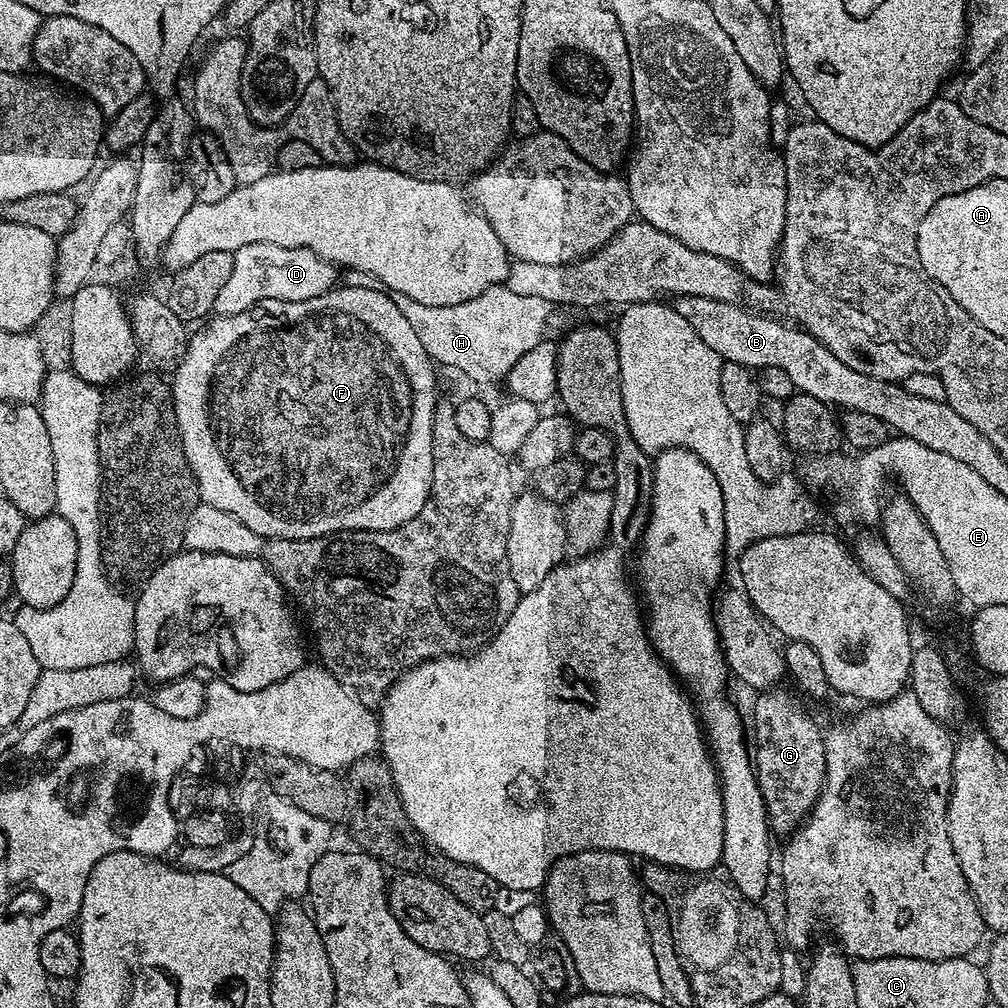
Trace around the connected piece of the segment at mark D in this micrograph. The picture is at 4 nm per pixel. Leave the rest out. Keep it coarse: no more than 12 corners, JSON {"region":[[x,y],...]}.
{"region":[[251,244],[214,298],[216,316],[263,300],[306,302],[337,283],[309,248]]}

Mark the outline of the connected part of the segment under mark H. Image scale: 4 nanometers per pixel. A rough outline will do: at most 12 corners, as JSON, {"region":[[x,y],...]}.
{"region":[[506,286],[396,296],[426,354],[480,384],[541,344],[550,305]]}

